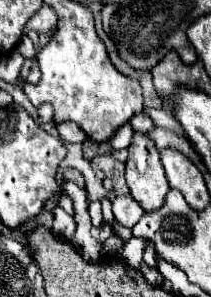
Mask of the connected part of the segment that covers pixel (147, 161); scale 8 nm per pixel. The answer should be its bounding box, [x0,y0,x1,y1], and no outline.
[127,132,169,212]

